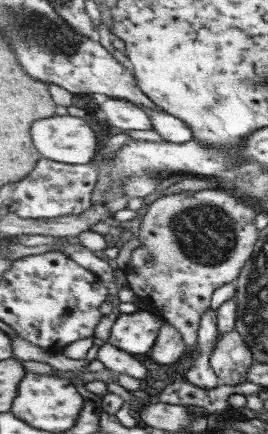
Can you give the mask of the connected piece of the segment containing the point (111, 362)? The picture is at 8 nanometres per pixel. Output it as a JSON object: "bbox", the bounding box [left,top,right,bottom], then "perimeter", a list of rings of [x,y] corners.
{"bbox":[98,340,148,381],"perimeter":[[[108,340],[98,350],[98,360],[115,374],[127,374],[139,381],[148,374],[147,369],[133,356]]]}

